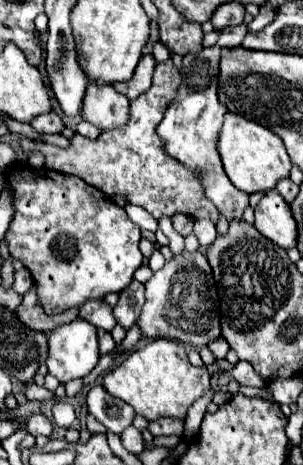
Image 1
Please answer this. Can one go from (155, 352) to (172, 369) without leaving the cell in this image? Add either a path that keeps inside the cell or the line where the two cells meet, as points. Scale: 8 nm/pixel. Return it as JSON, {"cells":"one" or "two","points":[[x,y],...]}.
{"cells":"one","points":[[165,375]]}

